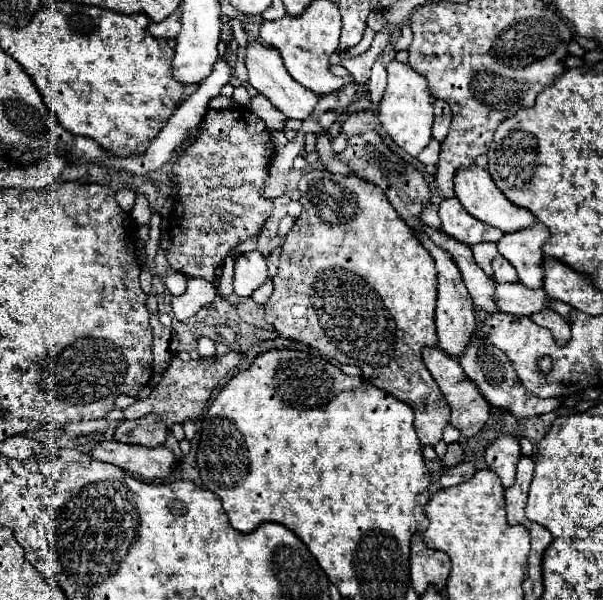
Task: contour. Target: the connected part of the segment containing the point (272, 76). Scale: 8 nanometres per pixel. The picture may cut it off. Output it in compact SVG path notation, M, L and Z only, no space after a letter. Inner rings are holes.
M249 42L247 46L247 56L245 56L245 66L247 66L247 74L249 74L249 84L261 92L263 96L267 96L283 114L287 114L287 118L297 118L297 120L305 120L311 110L315 108L315 96L311 94L311 90L299 86L299 82L295 82L291 78L291 74L287 74L281 54L277 50L271 50L259 42Z

